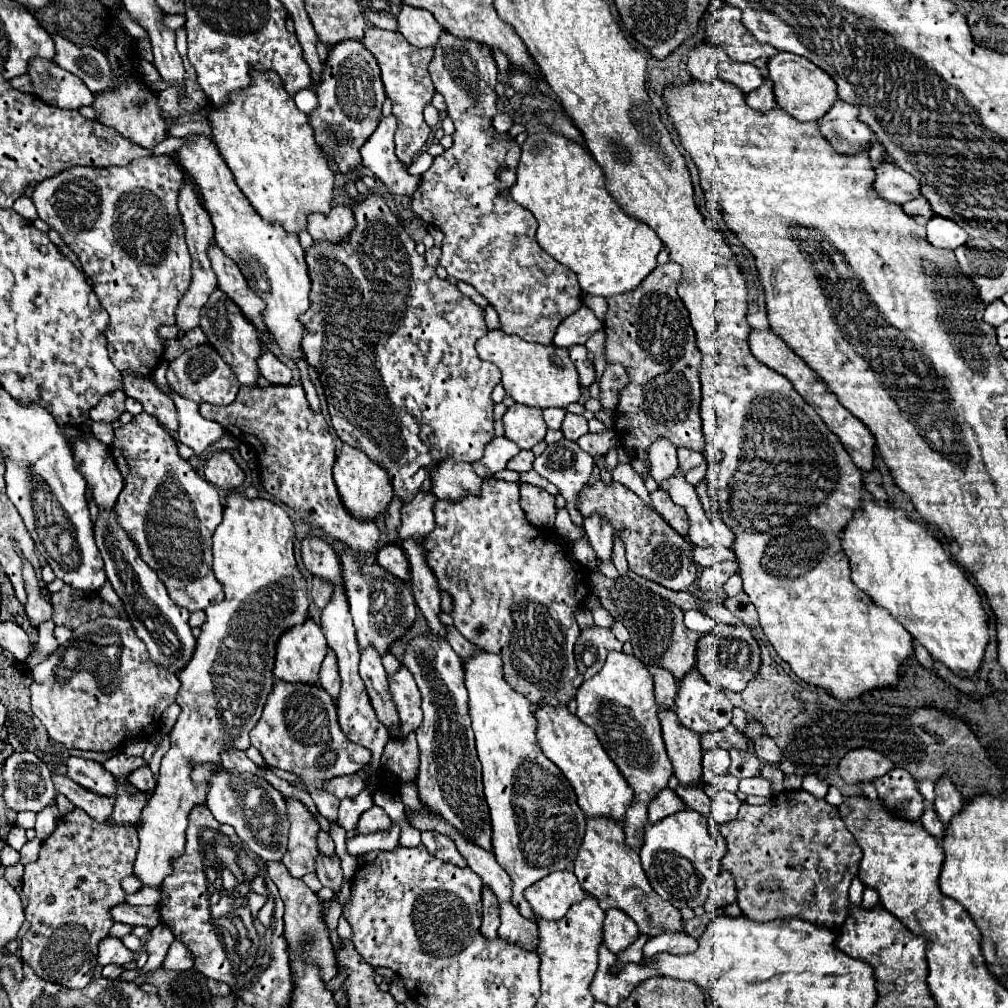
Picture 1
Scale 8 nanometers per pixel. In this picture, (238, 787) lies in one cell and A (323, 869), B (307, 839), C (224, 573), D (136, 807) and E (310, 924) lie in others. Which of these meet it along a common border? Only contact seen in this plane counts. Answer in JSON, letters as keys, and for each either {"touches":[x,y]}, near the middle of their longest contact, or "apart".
{"A":"apart","B":{"touches":[289,829]},"C":{"touches":[203,782]},"D":"apart","E":{"touches":[274,861]}}

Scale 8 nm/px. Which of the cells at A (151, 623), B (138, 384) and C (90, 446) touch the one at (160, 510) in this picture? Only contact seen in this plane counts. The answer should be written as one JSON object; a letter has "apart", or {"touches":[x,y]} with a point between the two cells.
{"A":{"touches":[148,564]},"B":{"touches":[159,422]},"C":{"touches":[120,474]}}

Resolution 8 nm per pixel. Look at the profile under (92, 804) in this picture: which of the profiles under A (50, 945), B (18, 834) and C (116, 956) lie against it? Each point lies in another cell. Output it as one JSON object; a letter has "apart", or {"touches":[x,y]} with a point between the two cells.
{"A":{"touches":[89,815]},"B":"apart","C":"apart"}

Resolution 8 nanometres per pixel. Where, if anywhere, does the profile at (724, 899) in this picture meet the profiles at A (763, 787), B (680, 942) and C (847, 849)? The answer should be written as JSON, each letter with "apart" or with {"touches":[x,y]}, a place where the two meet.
{"A":"apart","B":"apart","C":{"touches":[734,881]}}

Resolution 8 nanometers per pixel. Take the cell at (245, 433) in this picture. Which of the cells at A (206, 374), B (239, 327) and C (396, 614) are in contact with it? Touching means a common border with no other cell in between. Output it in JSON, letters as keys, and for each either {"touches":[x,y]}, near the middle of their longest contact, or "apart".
{"A":{"touches":[222,405]},"B":{"touches":[248,387]},"C":{"touches":[356,553]}}

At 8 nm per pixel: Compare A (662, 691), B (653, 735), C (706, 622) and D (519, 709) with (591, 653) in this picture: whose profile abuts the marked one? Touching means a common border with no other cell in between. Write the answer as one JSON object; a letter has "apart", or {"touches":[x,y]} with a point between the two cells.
{"A":"apart","B":{"touches":[603,664]},"C":"apart","D":"apart"}

